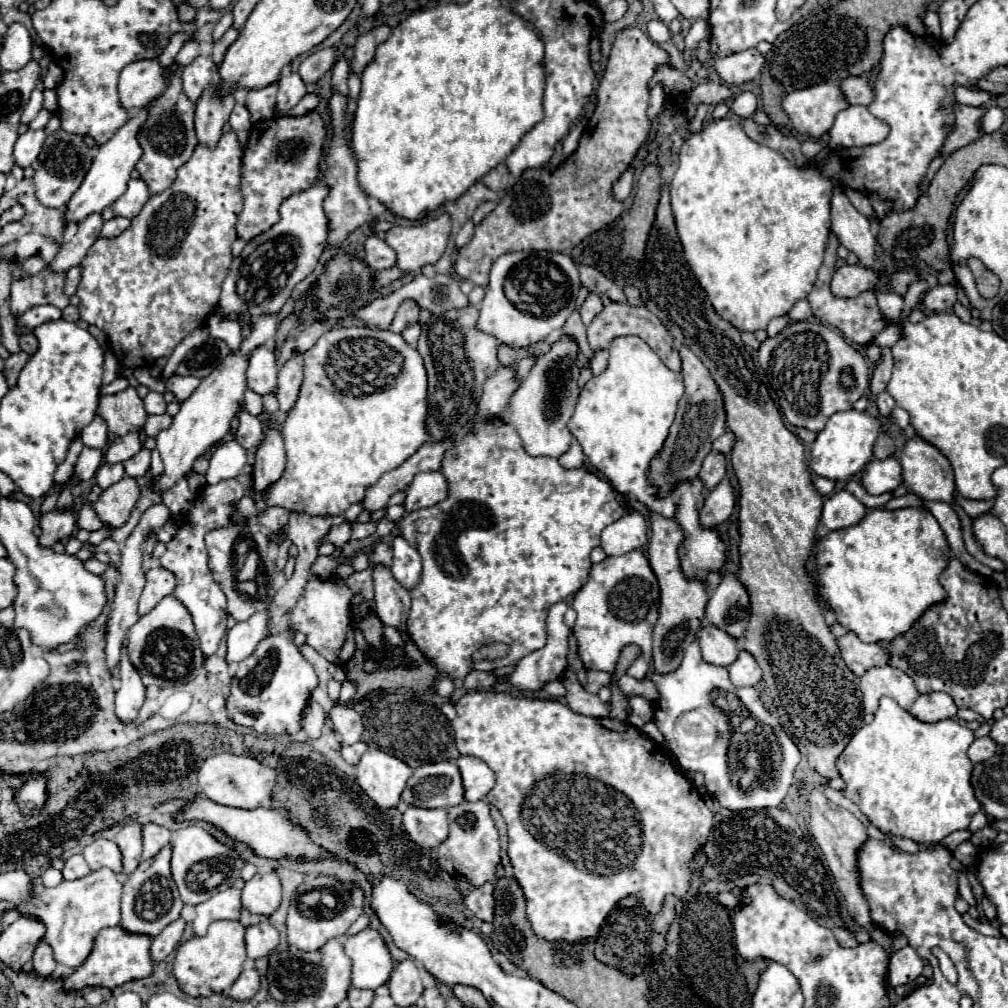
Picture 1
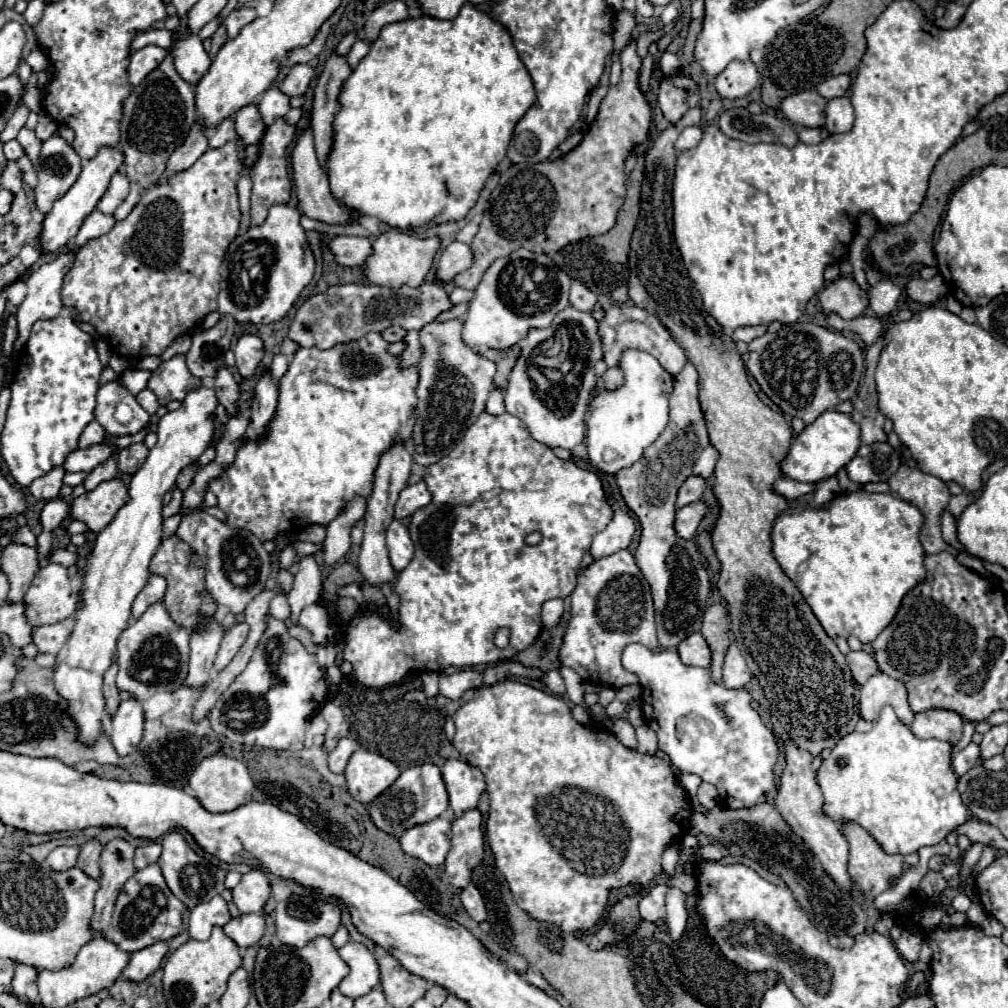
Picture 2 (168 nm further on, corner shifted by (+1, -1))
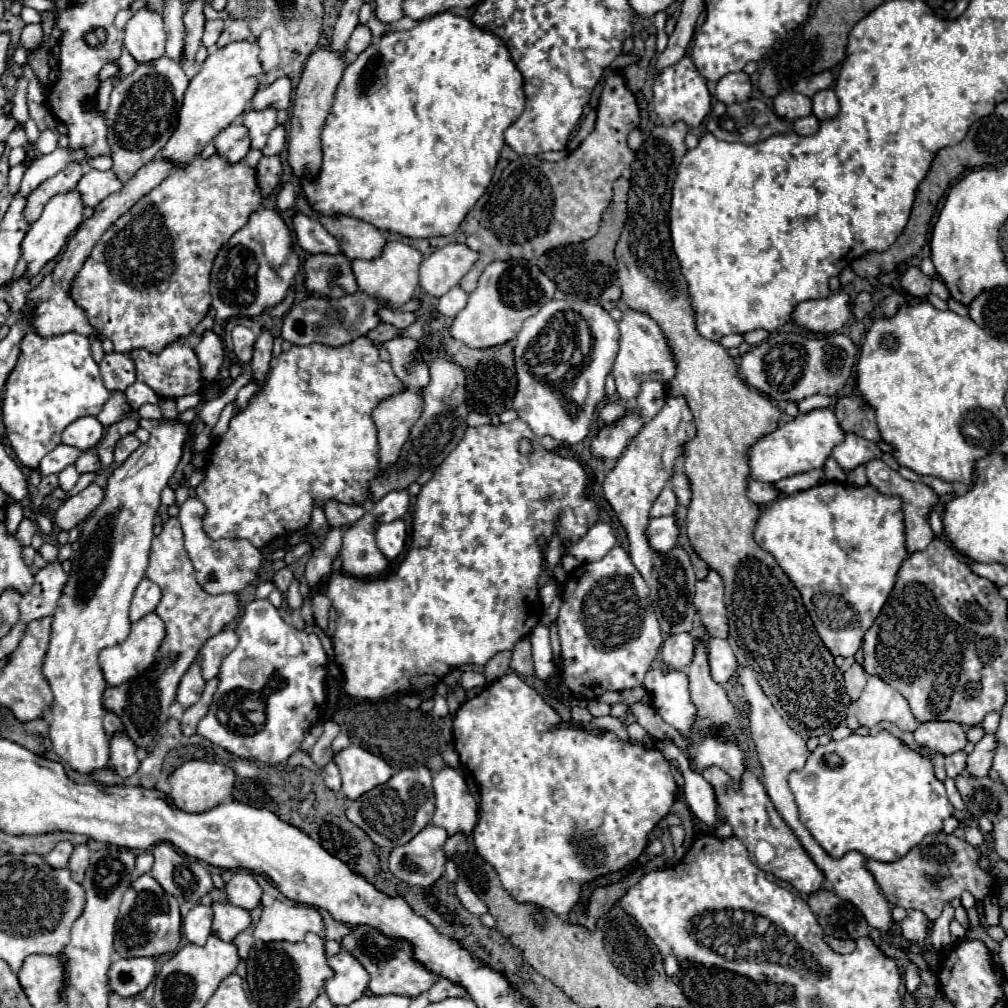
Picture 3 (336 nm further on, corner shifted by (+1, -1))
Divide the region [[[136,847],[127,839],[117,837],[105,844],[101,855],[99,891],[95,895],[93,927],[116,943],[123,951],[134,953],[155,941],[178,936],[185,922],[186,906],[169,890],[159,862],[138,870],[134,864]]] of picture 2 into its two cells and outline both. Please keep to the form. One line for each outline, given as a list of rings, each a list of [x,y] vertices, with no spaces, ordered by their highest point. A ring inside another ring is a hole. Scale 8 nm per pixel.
[[[117,837],[105,844],[102,851],[100,860],[102,874],[98,878],[100,886],[95,895],[95,914],[92,923],[101,935],[105,935],[110,924],[120,889],[127,879],[138,871],[134,864],[135,850],[136,847],[127,839]]]
[[[159,862],[135,871],[120,889],[105,936],[123,951],[134,953],[155,941],[170,940],[178,936],[185,922],[186,906],[169,890]]]

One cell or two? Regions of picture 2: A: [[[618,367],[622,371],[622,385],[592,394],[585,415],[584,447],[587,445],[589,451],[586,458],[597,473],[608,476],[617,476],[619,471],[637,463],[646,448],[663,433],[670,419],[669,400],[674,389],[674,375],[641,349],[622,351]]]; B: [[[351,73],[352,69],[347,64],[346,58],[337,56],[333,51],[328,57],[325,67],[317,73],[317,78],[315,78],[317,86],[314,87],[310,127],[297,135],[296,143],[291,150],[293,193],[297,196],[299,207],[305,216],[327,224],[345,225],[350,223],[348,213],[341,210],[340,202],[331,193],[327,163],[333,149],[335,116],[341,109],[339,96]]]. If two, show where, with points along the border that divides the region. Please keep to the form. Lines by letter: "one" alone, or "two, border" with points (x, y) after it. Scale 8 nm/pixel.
A: one
B: two, border (309, 128), (316, 158), (326, 172)

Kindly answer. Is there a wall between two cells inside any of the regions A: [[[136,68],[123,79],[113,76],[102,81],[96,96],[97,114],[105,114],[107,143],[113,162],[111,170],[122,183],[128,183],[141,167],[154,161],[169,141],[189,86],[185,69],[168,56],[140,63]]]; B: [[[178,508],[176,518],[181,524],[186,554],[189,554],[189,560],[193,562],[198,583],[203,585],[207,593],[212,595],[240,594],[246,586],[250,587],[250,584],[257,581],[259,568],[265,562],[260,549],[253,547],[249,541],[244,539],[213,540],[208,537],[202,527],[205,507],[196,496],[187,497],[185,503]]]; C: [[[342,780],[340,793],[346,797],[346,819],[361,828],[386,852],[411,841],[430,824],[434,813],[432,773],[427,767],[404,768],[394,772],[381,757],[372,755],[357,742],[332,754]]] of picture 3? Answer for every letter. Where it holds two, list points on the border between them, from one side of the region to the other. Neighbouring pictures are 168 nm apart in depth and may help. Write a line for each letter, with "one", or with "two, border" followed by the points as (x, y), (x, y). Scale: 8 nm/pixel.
A: two, border (118, 80), (110, 91), (108, 105), (104, 113)
B: one
C: two, border (394, 772), (382, 784), (378, 784), (363, 792), (357, 798), (347, 801)

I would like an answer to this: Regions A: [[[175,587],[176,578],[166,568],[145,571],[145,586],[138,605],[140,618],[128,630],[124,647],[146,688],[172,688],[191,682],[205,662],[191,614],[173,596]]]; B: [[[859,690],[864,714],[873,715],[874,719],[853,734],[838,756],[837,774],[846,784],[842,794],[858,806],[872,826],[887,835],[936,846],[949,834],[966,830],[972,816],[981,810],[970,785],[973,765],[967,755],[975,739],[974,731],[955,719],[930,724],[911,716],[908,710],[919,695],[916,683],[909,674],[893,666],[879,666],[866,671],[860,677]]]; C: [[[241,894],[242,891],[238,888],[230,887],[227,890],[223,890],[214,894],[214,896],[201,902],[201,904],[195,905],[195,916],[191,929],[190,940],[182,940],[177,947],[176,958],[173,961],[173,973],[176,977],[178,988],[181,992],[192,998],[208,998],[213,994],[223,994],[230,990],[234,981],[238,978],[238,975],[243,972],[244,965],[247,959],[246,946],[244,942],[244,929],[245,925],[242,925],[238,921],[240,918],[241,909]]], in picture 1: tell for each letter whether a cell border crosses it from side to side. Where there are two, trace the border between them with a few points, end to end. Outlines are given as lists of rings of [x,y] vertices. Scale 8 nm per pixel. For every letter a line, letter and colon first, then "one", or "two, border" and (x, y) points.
A: two, border (172, 595), (165, 595), (149, 611), (140, 616)
B: two, border (907, 711), (891, 697), (885, 695), (878, 702), (877, 710), (873, 715)
C: two, border (237, 920), (216, 919), (203, 935), (192, 935)

